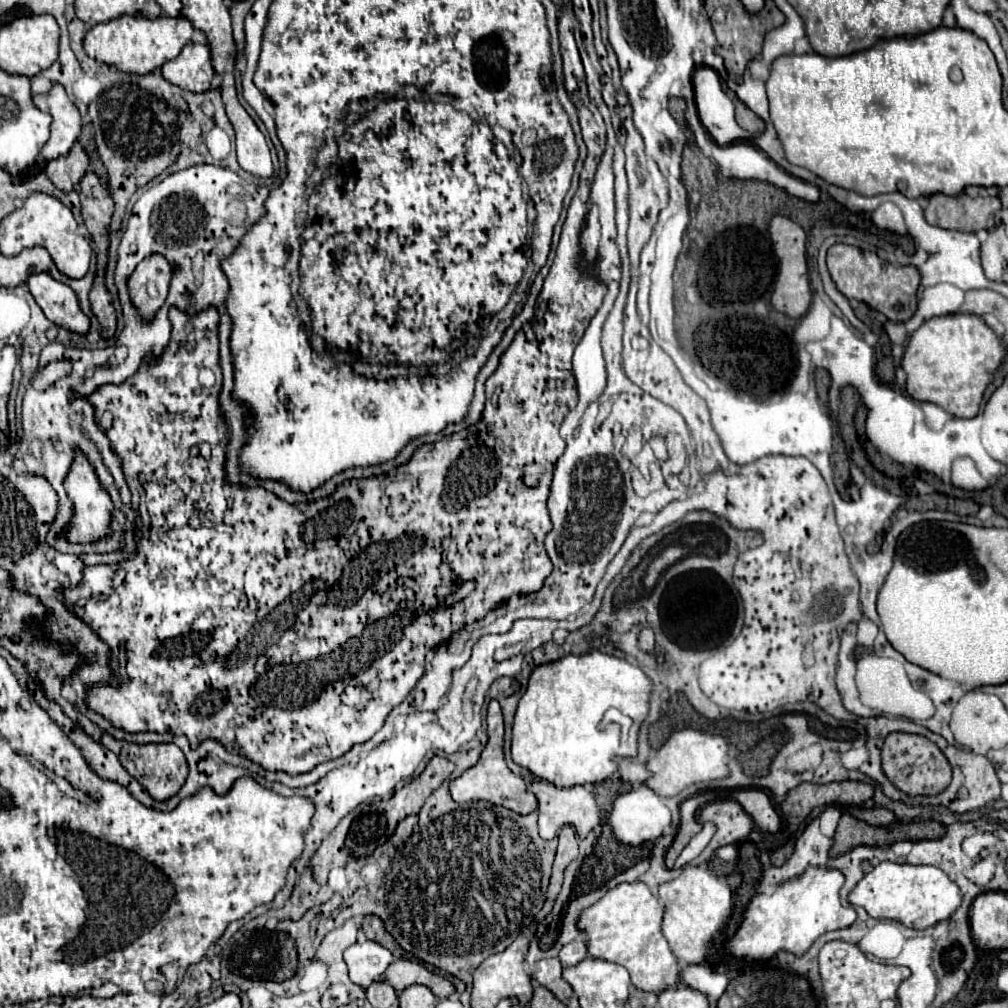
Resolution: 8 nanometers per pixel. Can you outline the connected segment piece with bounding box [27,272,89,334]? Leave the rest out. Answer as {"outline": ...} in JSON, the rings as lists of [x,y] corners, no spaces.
{"outline":[[[43,272],[29,274],[27,286],[35,302],[41,306],[43,314],[51,318],[51,322],[75,334],[87,334],[89,318],[81,312],[77,296],[67,284],[61,284]]]}

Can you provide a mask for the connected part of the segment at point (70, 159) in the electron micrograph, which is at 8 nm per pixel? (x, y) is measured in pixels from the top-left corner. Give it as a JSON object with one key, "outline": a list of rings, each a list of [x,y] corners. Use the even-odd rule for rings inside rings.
{"outline":[[[75,142],[67,156],[51,160],[47,164],[45,174],[61,192],[71,192],[73,186],[87,174],[87,168],[89,168],[89,158],[81,148],[81,144]]]}

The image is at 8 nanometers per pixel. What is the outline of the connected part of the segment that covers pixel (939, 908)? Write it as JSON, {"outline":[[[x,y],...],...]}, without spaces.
{"outline":[[[881,862],[873,872],[849,892],[847,898],[853,906],[863,906],[871,918],[887,918],[901,922],[907,928],[923,930],[947,920],[961,904],[961,892],[935,866],[911,866],[897,862]]]}

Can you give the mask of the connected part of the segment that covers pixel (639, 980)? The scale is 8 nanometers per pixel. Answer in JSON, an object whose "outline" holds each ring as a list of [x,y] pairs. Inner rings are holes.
{"outline":[[[643,882],[619,884],[599,902],[585,908],[577,920],[577,928],[587,934],[587,950],[591,958],[609,960],[627,968],[635,988],[645,992],[661,992],[675,986],[679,978],[677,958],[671,954],[661,934],[663,904],[649,892]]]}

